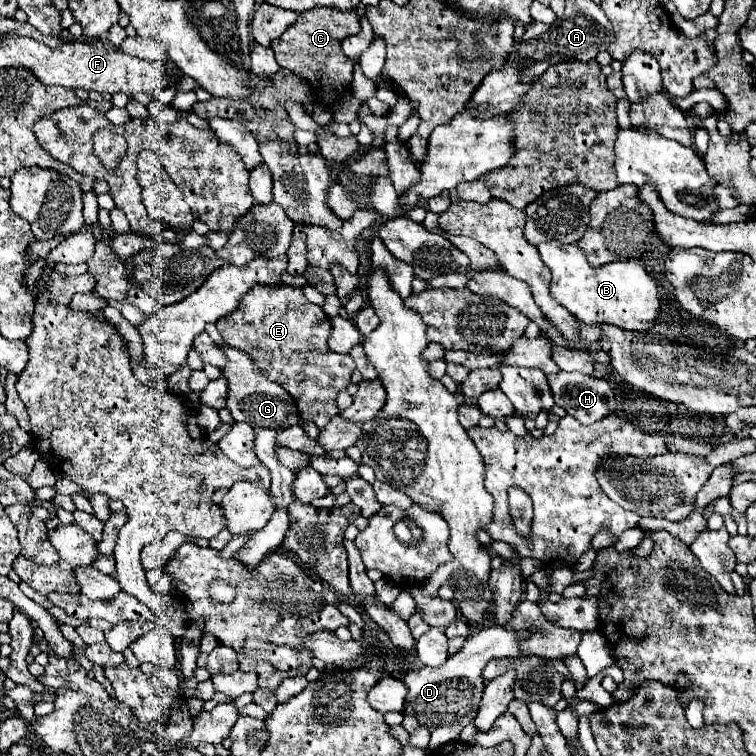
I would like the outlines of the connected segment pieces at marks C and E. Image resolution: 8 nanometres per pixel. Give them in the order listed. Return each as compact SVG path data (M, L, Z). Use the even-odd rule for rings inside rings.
M317 7L311 11L303 11L299 19L291 27L287 27L287 31L279 39L271 43L271 49L275 51L277 63L281 67L293 71L297 77L305 79L311 85L315 93L313 99L315 105L333 109L339 103L339 99L335 97L351 87L353 67L355 67L355 61L345 57L341 49L341 41L351 35L357 35L359 31L361 25L355 9L339 11L335 7ZM321 91L325 91L327 95L321 95Z
M255 287L243 297L239 311L219 319L217 329L229 347L247 353L267 379L279 383L295 399L301 423L315 423L323 429L339 413L335 401L339 391L351 383L355 363L349 355L333 353L327 347L331 319L319 305L305 299L301 287Z

